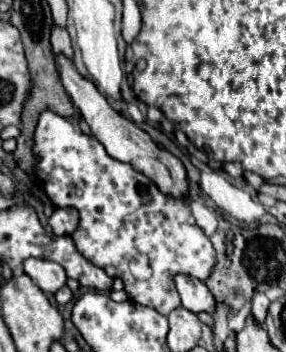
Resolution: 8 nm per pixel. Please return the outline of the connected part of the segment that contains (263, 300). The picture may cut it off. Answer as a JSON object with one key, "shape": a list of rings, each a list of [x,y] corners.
{"shape":[[[254,294],[254,298],[252,298],[252,316],[256,320],[264,322],[266,312],[268,312],[268,306],[270,306],[270,300],[266,298],[266,294]]]}

